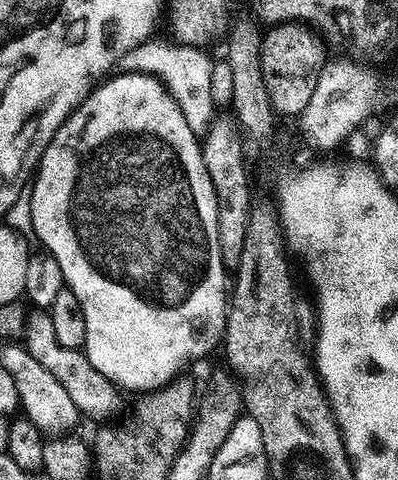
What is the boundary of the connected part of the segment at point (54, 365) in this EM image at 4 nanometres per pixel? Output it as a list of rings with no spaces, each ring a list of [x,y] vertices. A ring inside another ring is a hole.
[[[33,309],[26,314],[23,346],[35,361],[39,361],[47,372],[51,373],[60,385],[63,385],[82,416],[85,414],[90,415],[93,419],[109,419],[120,409],[122,392],[117,384],[112,383],[107,377],[103,377],[103,373],[99,373],[99,369],[95,369],[95,365],[91,365],[84,350],[67,349],[57,343],[55,325],[51,325],[48,310]],[[33,323],[37,323],[37,331],[33,331]],[[41,323],[45,323],[45,327],[41,327]]]

